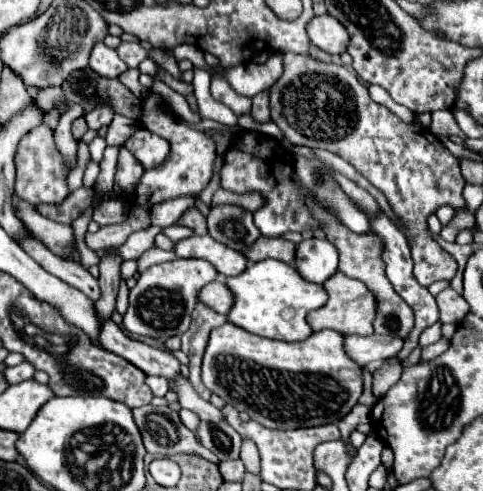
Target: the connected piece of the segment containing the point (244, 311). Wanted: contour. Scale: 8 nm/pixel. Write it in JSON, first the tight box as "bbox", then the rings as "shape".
{"bbox":[225,261,327,341],"shape":[[[257,261],[241,275],[227,277],[225,285],[235,297],[227,319],[249,333],[279,341],[307,339],[313,333],[305,321],[307,313],[319,309],[327,301],[327,293],[321,285],[305,281],[291,265],[281,261]]]}

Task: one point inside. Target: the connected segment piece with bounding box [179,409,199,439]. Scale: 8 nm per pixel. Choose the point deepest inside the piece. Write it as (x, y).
(190, 421)

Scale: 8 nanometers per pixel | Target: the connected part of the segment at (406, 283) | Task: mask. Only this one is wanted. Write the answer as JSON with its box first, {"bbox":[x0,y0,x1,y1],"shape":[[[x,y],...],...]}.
{"bbox":[371,213,439,361],"shape":[[[381,213],[379,217],[371,219],[371,231],[377,233],[377,235],[383,239],[383,243],[385,243],[385,247],[383,247],[383,261],[385,261],[385,265],[387,265],[387,277],[389,277],[391,285],[395,287],[395,291],[405,299],[405,303],[407,303],[407,305],[413,309],[413,313],[415,313],[415,325],[413,325],[411,333],[405,337],[405,347],[403,347],[401,353],[397,355],[397,359],[401,361],[401,357],[407,357],[407,355],[417,347],[419,335],[423,333],[423,329],[431,327],[431,325],[439,319],[439,309],[437,309],[435,297],[433,297],[425,287],[421,287],[421,285],[417,283],[417,279],[413,279],[413,259],[411,259],[411,255],[409,255],[409,243],[407,243],[407,237],[397,229],[397,225],[395,225],[385,213]]]}

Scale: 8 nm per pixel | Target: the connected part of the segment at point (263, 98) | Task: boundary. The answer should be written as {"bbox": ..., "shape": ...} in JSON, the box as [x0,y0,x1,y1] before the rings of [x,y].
{"bbox":[251,91,269,121],"shape":[[[263,91],[263,93],[259,93],[259,95],[253,97],[251,115],[257,121],[267,121],[269,119],[269,95],[267,95],[267,91]]]}

